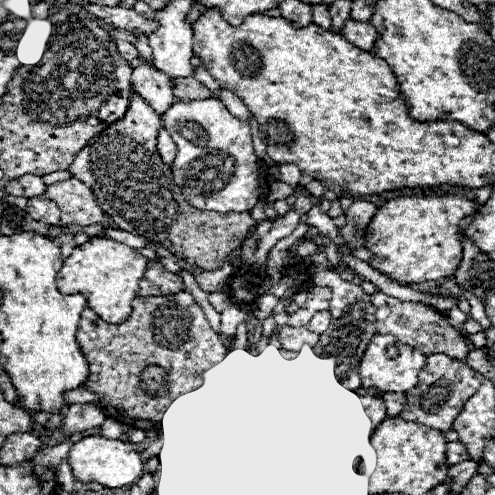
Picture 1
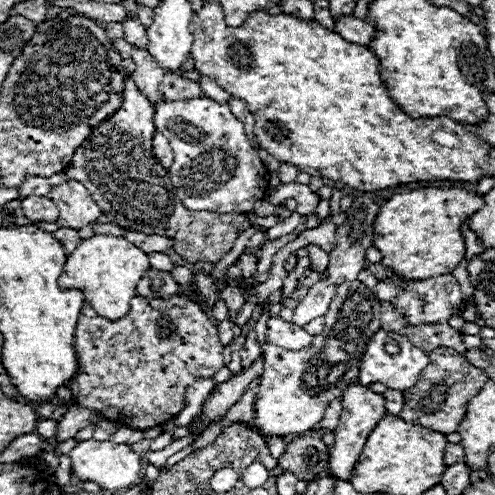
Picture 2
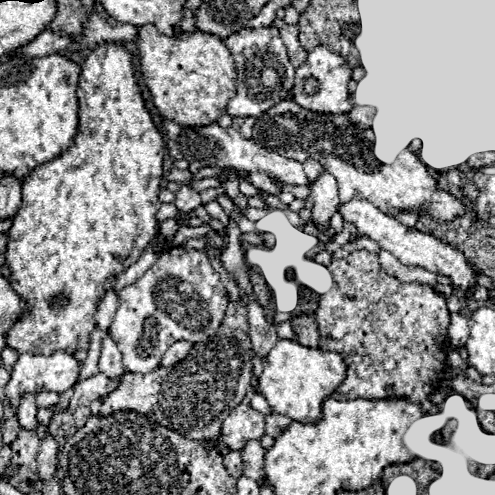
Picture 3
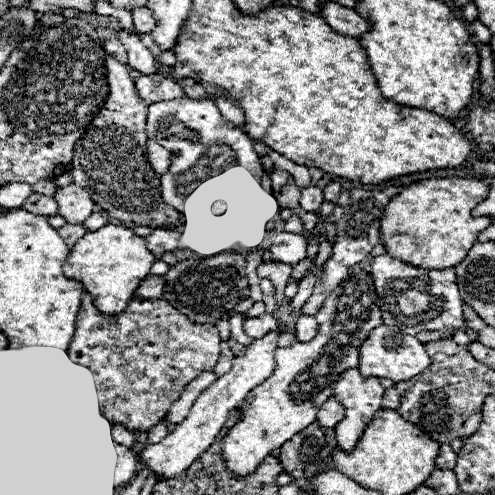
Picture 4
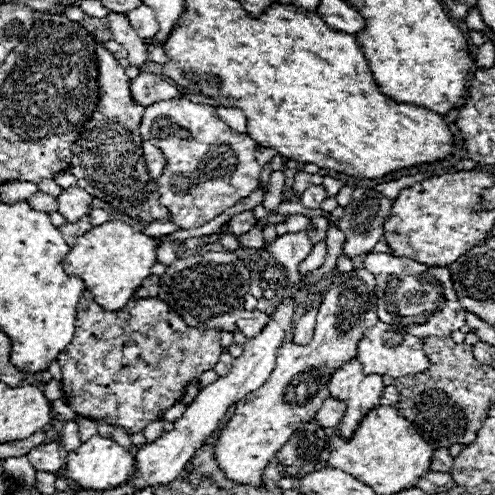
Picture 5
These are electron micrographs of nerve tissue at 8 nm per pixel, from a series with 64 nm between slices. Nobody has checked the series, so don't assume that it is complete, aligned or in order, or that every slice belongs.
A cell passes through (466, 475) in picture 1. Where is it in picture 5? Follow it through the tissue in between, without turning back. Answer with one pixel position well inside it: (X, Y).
(434, 483)

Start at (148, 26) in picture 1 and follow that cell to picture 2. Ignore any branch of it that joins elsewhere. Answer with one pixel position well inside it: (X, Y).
(103, 13)

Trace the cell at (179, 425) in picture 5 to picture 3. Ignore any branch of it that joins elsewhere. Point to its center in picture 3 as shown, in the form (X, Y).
(410, 245)

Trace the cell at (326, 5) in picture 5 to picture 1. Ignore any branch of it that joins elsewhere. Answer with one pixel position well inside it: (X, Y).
(362, 34)

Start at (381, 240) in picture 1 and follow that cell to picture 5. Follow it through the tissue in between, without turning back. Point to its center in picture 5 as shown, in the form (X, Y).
(435, 223)

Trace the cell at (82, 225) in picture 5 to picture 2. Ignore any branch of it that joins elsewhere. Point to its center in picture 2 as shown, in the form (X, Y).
(67, 238)

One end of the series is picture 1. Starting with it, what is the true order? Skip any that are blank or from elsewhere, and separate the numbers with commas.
1, 2, 3, 4, 5

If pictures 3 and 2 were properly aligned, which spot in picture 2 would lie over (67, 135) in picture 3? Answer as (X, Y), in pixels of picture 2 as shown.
(396, 96)

